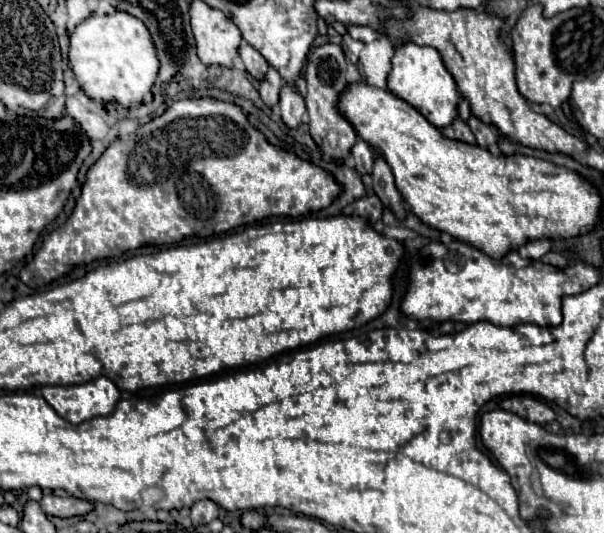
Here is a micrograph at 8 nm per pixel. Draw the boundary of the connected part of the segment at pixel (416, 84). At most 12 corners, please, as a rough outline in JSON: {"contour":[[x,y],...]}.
{"contour":[[396,47],[388,91],[434,127],[458,117],[458,87],[440,53]]}

